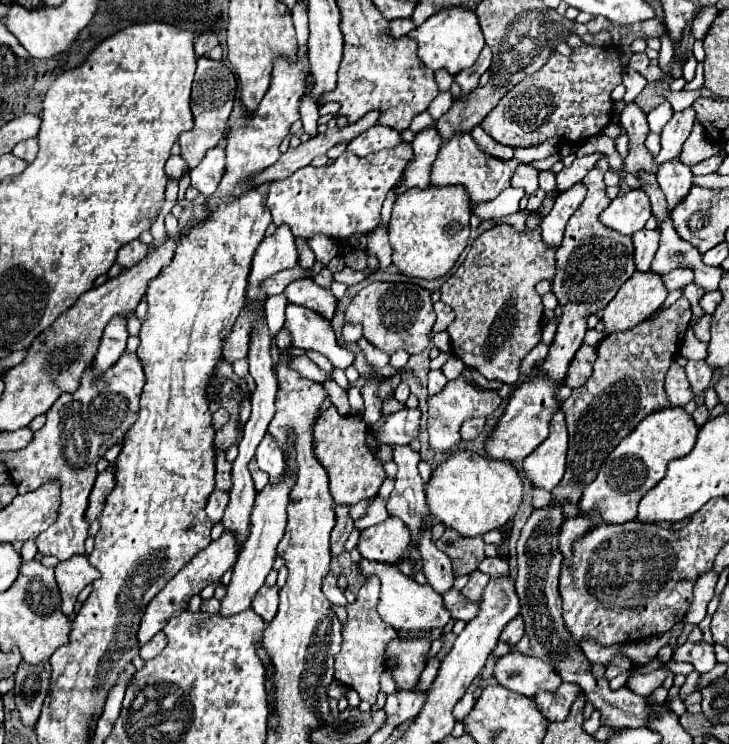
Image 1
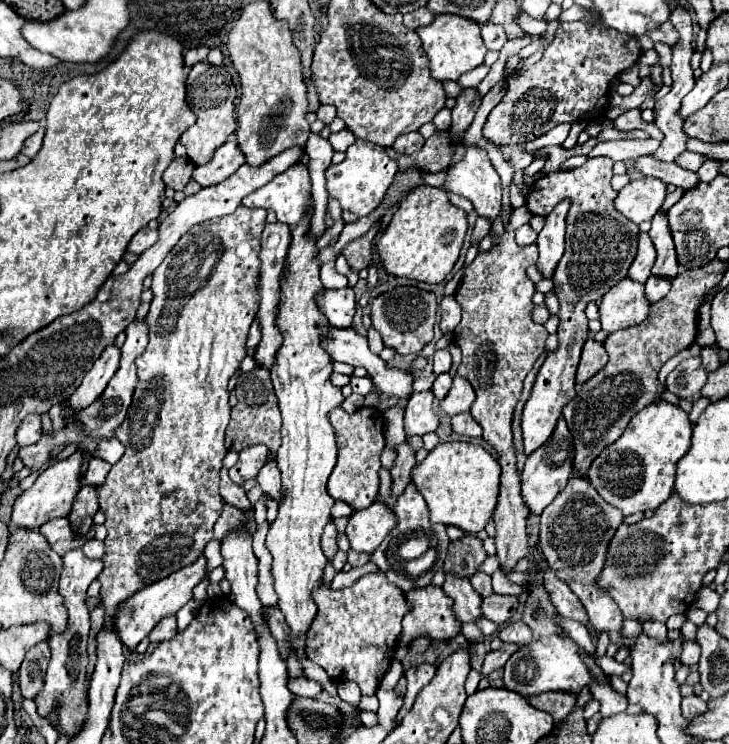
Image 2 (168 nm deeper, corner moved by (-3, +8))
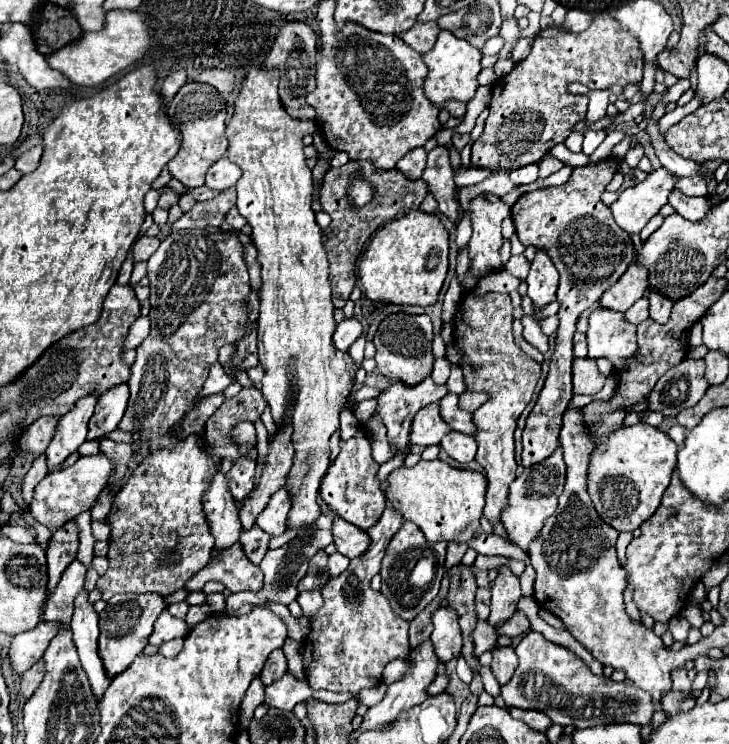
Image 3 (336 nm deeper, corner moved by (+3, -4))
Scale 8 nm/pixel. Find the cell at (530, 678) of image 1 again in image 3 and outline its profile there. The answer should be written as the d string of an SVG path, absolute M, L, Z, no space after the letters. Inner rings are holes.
M527 632L517 644L515 652L519 656L519 666L513 678L501 688L501 698L509 708L517 706L525 710L537 710L549 716L553 724L575 728L623 722L645 726L655 714L649 692L643 692L633 684L613 682L607 676L593 674L579 656L545 640L539 632Z

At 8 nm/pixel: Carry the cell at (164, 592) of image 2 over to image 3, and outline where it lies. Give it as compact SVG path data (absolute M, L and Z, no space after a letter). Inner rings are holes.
M117 594L111 600L107 600L105 610L99 614L99 656L103 656L103 668L107 668L107 676L115 676L131 666L131 662L141 654L141 650L147 646L147 638L153 632L153 622L157 616L165 610L165 600L159 594Z

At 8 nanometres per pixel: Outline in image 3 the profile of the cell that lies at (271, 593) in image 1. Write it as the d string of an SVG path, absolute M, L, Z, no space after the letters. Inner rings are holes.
M277 648L277 650L271 652L269 660L267 660L265 666L263 666L263 672L261 672L261 682L263 682L263 686L273 684L273 682L279 680L285 672L287 672L287 660L285 660L285 656L283 656L283 650Z

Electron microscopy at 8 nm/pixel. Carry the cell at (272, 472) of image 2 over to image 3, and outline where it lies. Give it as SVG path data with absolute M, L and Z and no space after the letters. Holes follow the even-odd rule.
M275 492L267 508L259 514L257 526L271 536L279 536L287 530L289 510L291 510L291 496L287 496L287 492Z

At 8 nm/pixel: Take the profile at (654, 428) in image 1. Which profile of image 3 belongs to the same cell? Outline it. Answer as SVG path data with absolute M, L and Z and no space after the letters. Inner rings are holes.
M641 422L611 432L607 442L597 444L589 462L589 494L597 514L617 532L633 532L661 504L675 466L677 444L659 428Z

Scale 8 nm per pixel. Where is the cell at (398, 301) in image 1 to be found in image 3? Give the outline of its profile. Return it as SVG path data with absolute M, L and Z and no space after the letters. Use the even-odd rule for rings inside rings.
M391 314L387 316L381 324L379 330L373 338L375 346L377 346L377 370L397 382L403 382L407 386L415 386L419 384L419 380L425 380L427 376L431 376L433 372L433 324L431 318L427 314L419 314L419 316L411 316L411 314Z

